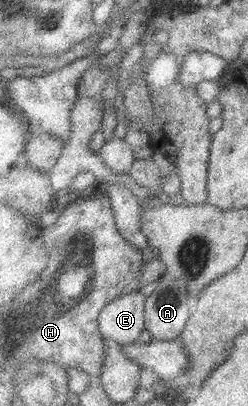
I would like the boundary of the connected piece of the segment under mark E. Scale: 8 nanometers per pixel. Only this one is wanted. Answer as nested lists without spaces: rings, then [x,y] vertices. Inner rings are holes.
[[[132,292],[127,295],[122,295],[120,298],[110,303],[102,312],[101,329],[104,334],[104,342],[106,346],[132,345],[133,343],[141,342],[141,336],[147,329],[147,300],[146,294],[140,292]]]

